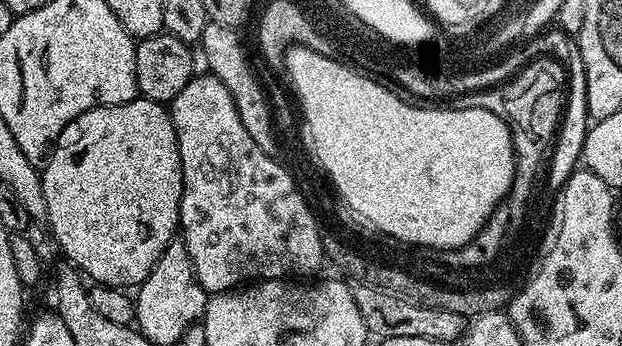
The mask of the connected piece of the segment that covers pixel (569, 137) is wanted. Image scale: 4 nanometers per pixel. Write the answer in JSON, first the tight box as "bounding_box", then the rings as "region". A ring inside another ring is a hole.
{"bounding_box":[530,28,590,188],"region":[[[559,28],[549,29],[547,32],[533,37],[530,45],[541,55],[556,59],[564,67],[566,75],[566,105],[560,120],[558,133],[554,139],[554,145],[550,150],[550,161],[546,166],[546,176],[548,174],[549,184],[553,188],[559,188],[566,184],[566,180],[578,169],[582,162],[584,141],[590,125],[588,109],[586,108],[586,68],[582,64],[579,41],[573,35],[565,34]]]}

